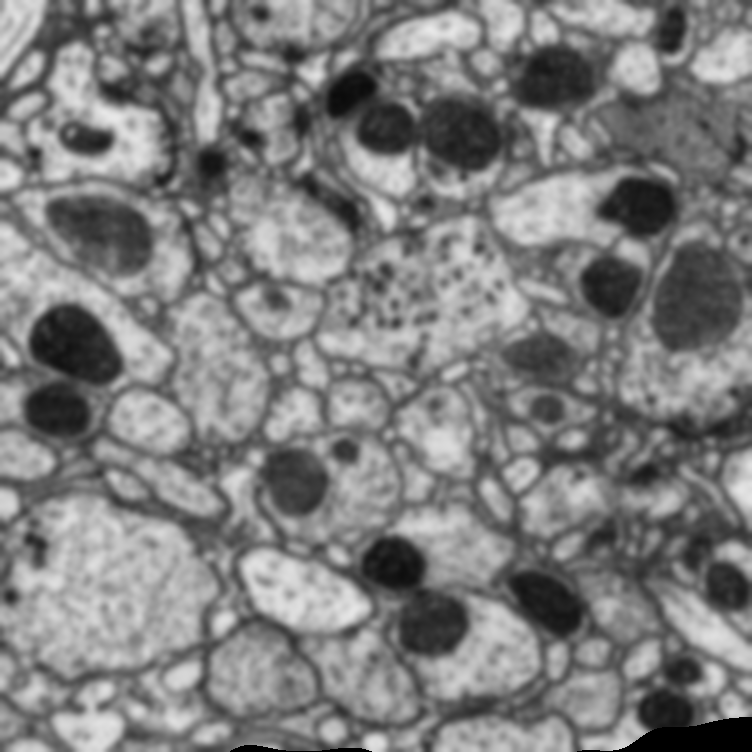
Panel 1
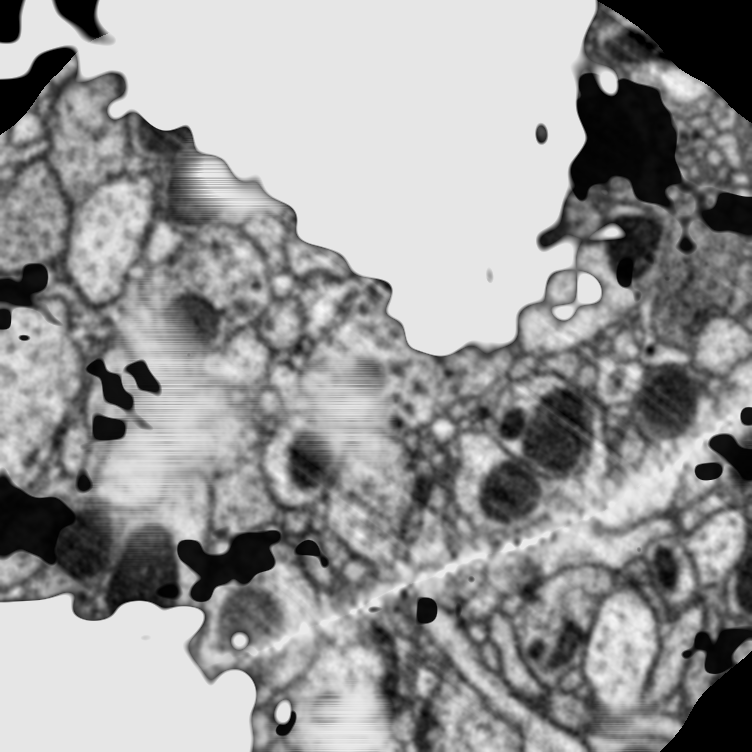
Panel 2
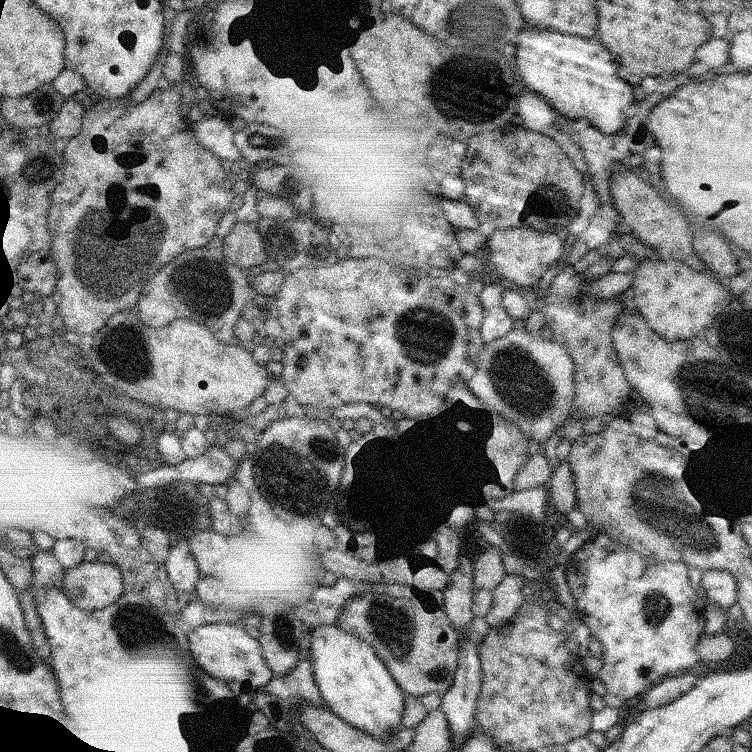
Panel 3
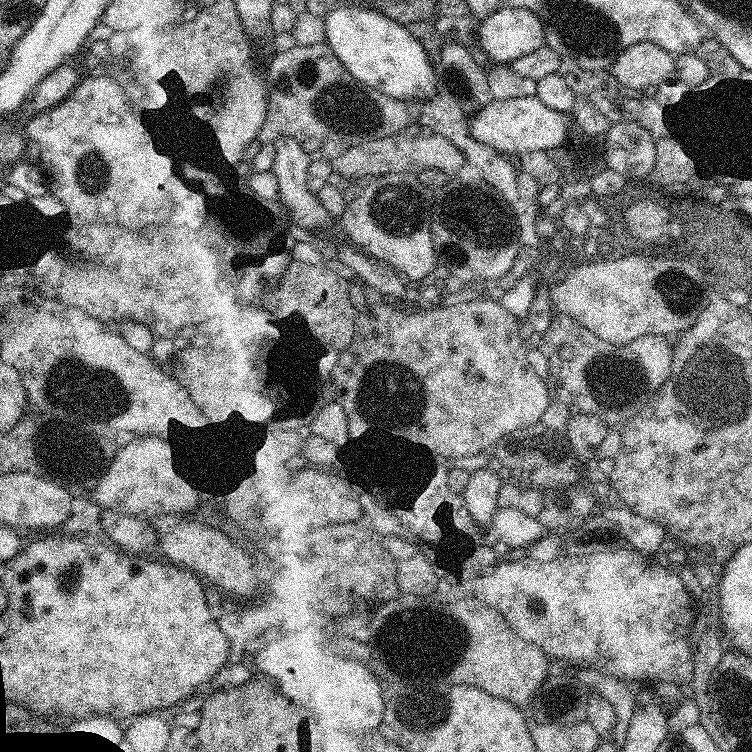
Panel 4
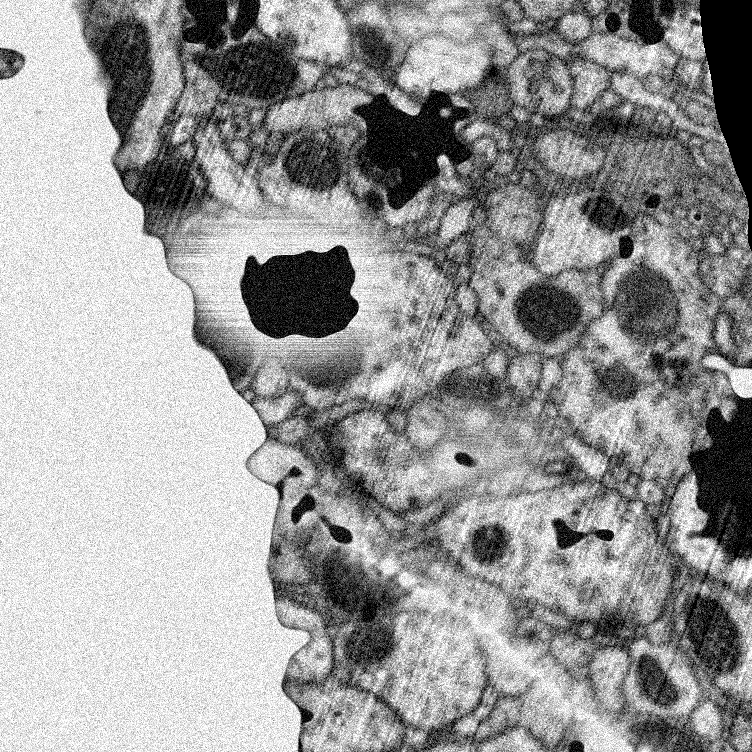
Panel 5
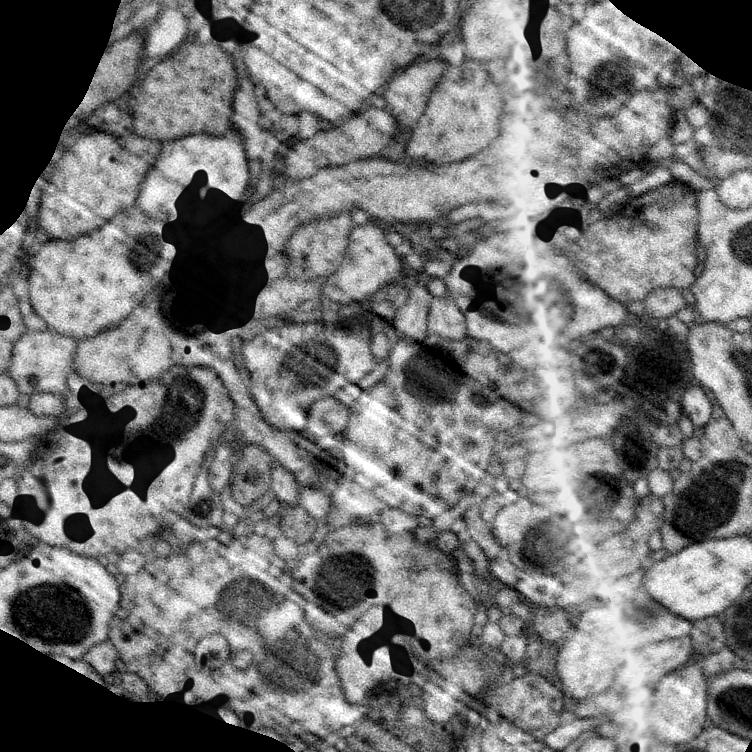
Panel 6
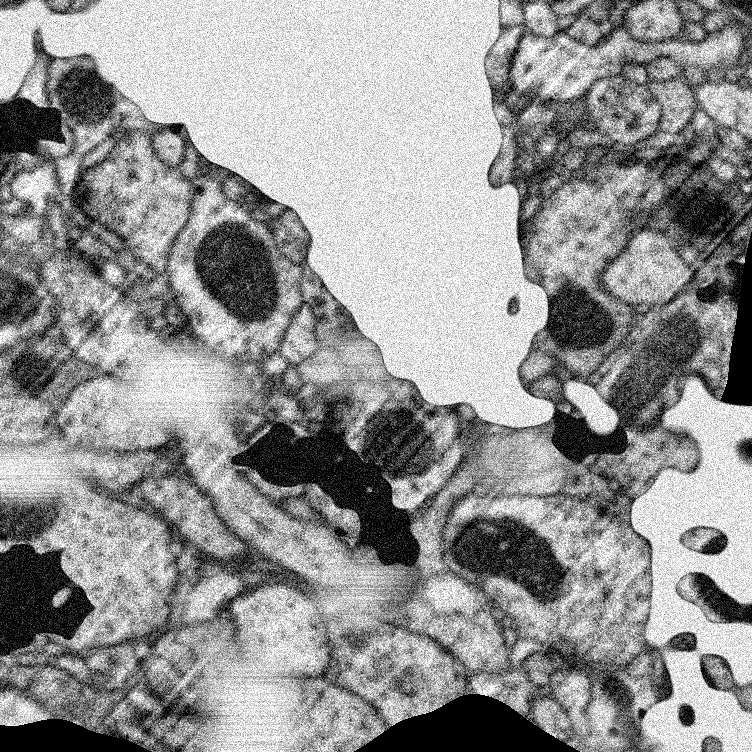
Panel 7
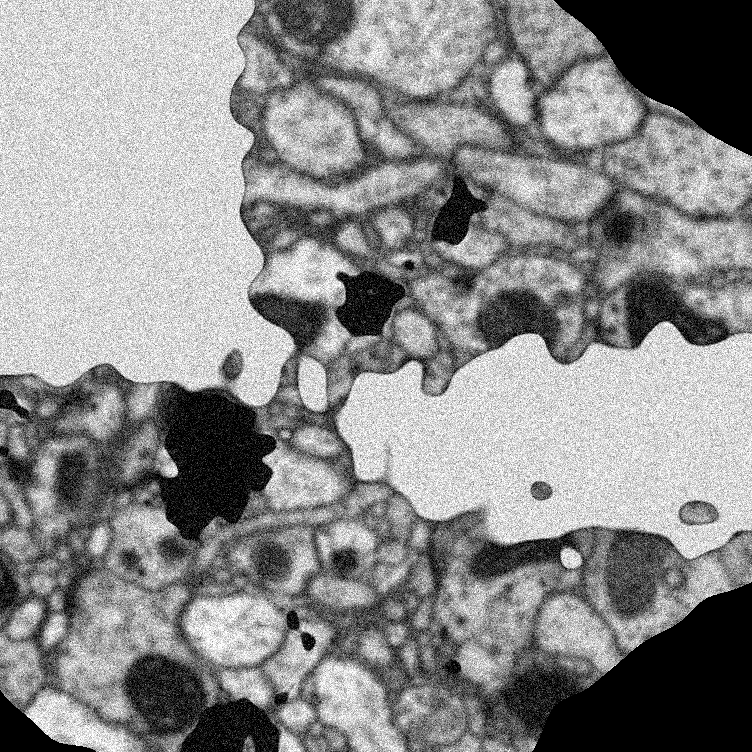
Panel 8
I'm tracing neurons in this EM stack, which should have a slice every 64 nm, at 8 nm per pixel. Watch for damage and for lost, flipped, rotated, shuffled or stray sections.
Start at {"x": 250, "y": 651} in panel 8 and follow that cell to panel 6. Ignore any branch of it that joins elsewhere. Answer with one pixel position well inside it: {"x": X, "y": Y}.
{"x": 701, "y": 580}

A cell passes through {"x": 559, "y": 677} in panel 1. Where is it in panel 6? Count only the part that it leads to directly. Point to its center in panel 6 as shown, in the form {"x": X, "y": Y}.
{"x": 41, "y": 360}

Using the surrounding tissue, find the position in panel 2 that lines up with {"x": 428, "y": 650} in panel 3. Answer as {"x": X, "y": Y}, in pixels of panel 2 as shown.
{"x": 544, "y": 636}

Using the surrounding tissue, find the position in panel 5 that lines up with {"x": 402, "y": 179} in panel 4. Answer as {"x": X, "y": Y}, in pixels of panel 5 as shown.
{"x": 315, "y": 130}

